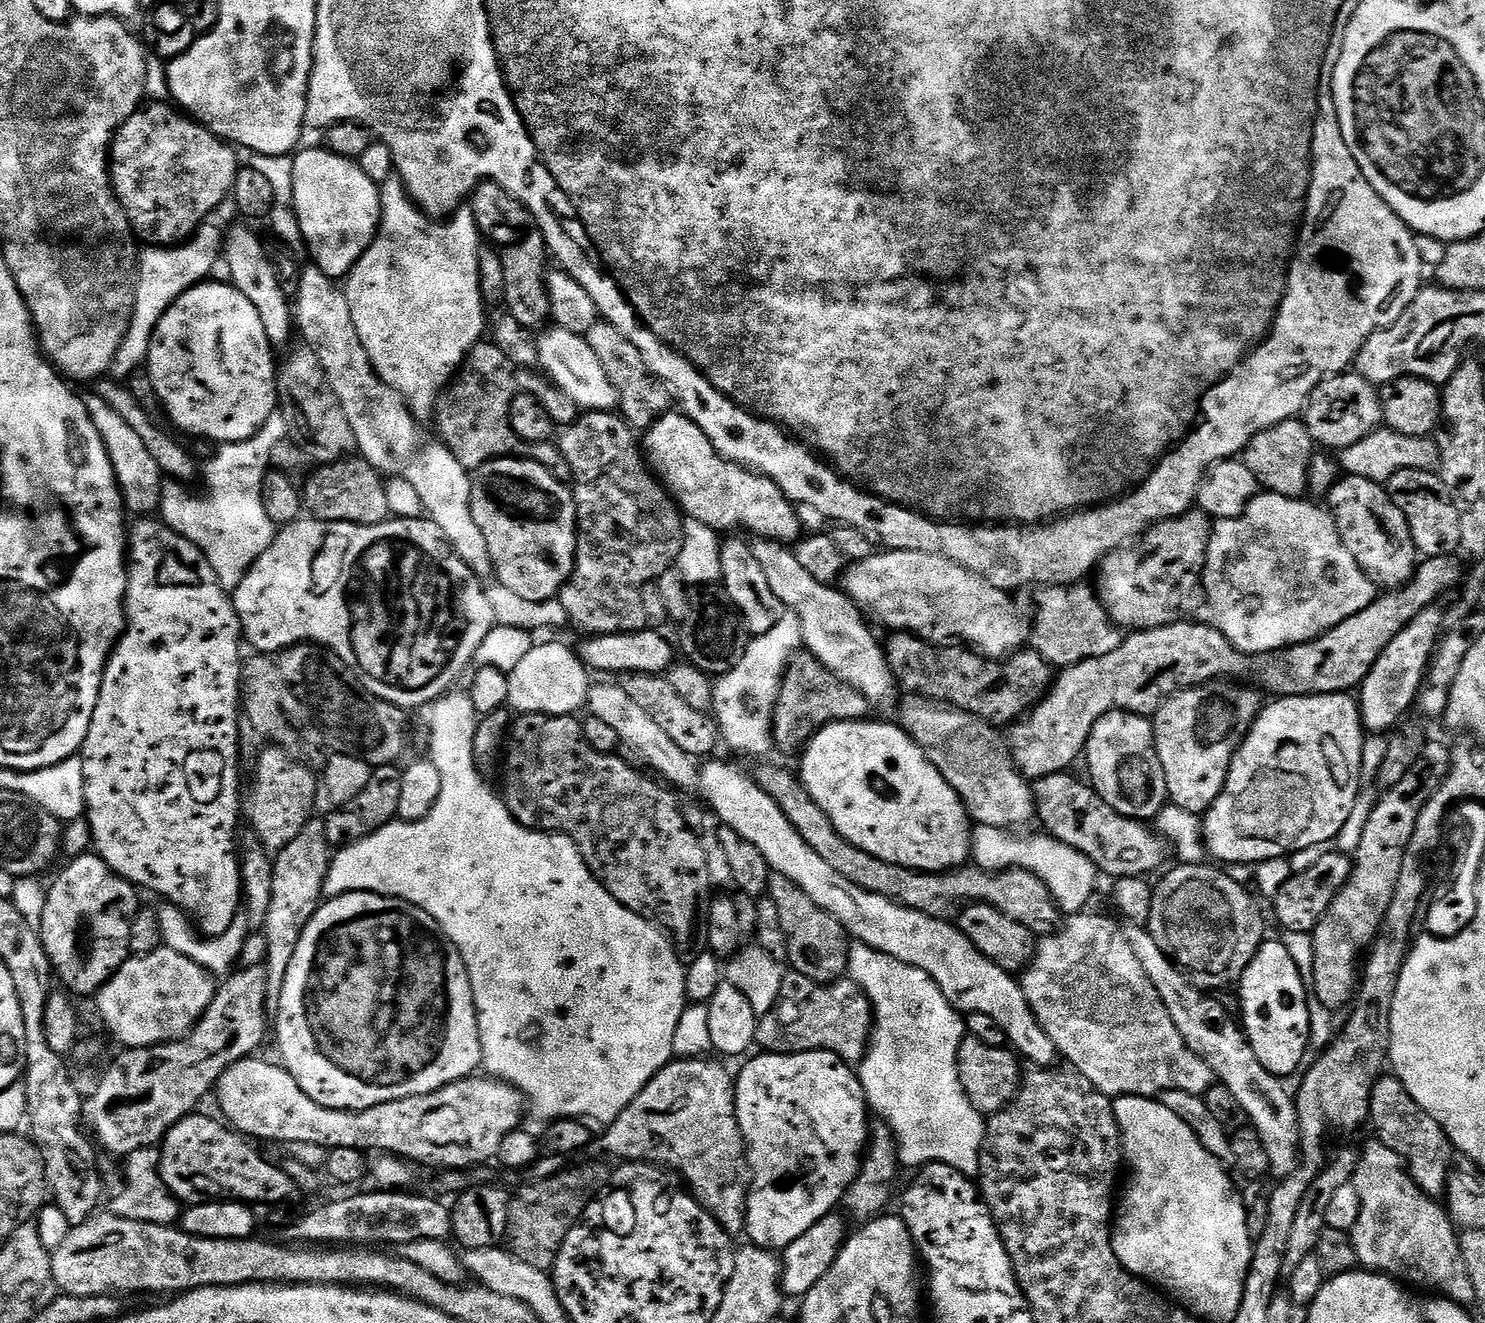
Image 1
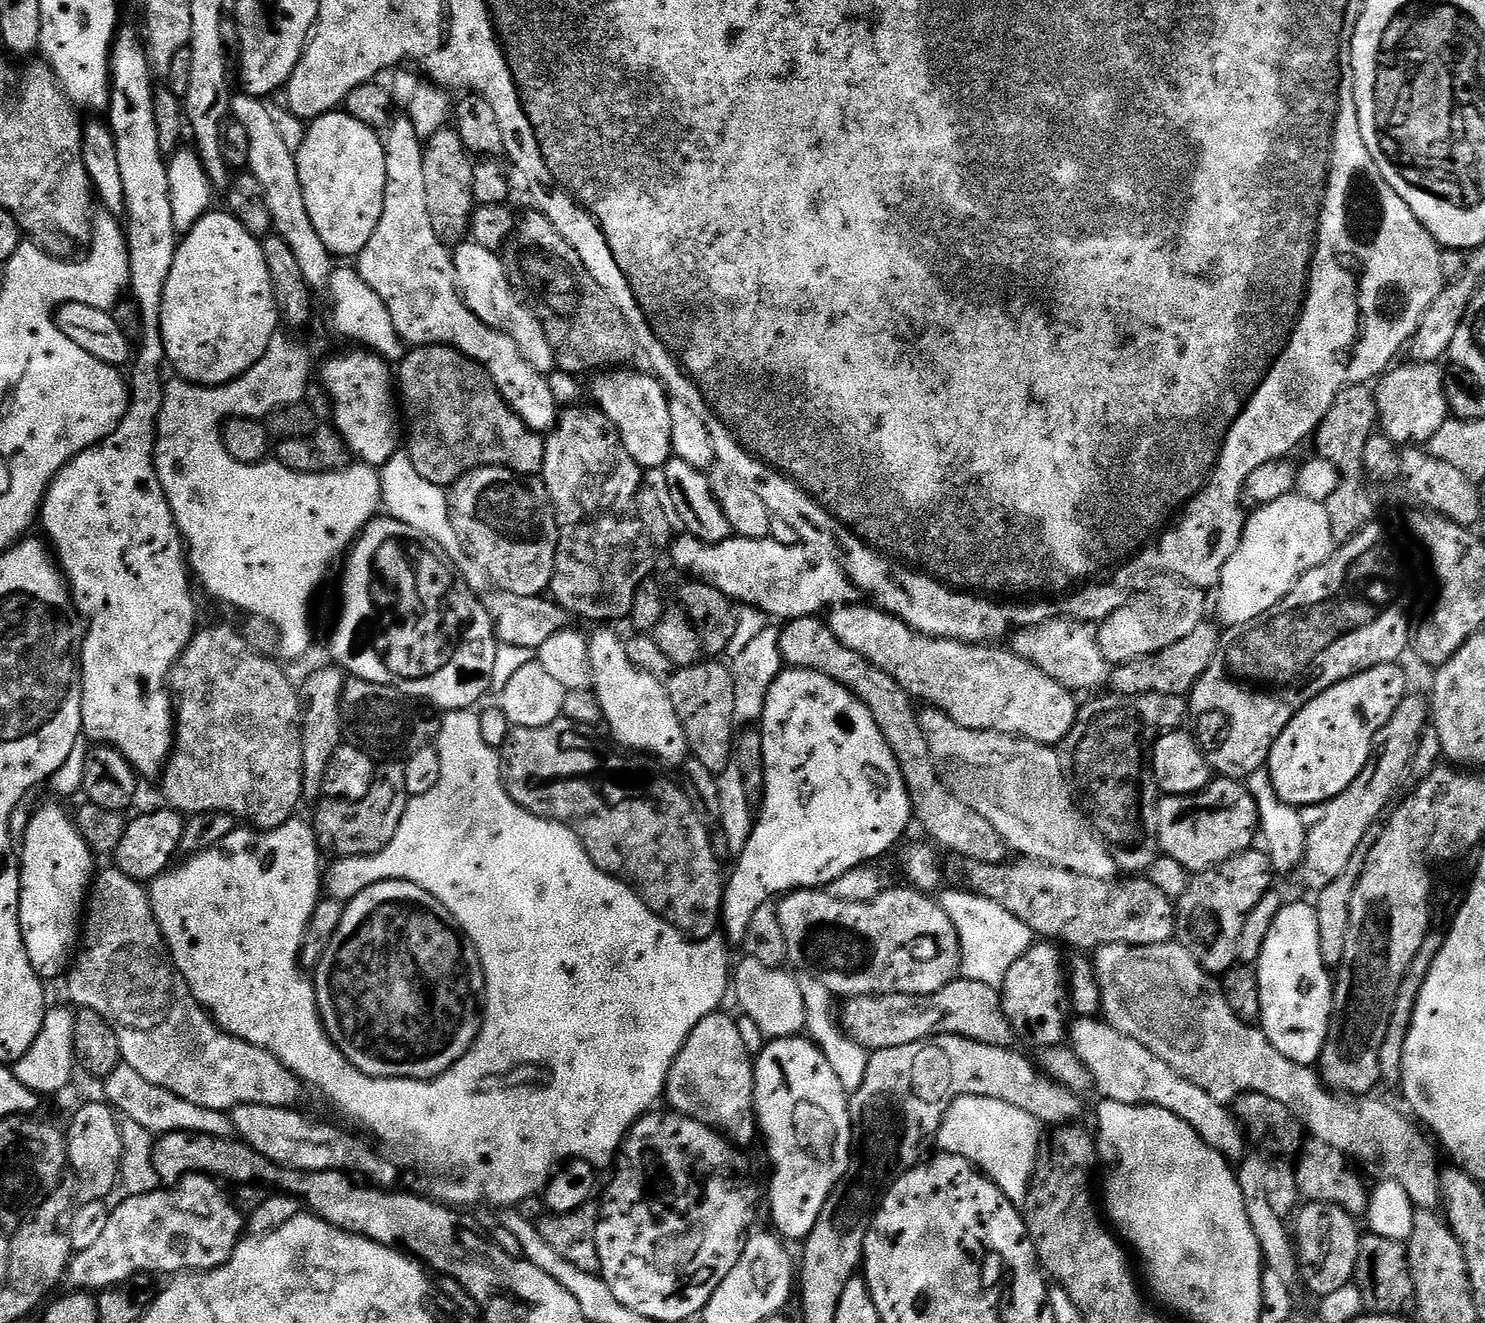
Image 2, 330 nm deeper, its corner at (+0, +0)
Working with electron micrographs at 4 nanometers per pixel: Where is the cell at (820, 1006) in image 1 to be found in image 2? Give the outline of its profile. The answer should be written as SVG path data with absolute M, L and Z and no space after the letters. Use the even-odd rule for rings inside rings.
M963 978L951 980L934 994L911 996L853 996L843 1005L838 1019L848 1037L864 1048L877 1052L883 1048L906 1046L910 1042L928 1040L931 1036L965 1036L999 1048L1012 1048L1018 1037L1006 1014L999 991L982 982Z

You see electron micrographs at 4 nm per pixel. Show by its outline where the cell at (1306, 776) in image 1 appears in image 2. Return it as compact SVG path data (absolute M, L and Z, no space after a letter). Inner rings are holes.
M1399 663L1374 666L1368 672L1360 672L1357 676L1330 686L1325 692L1318 694L1318 698L1309 702L1290 721L1286 730L1282 730L1270 750L1266 770L1276 793L1284 802L1297 810L1315 804L1327 804L1329 800L1340 796L1342 790L1346 790L1346 786L1350 786L1354 778L1358 778L1358 774L1362 774L1366 762L1372 756L1372 743L1378 730L1382 730L1382 726L1390 722L1394 710L1398 710L1404 697L1409 695L1408 676L1400 667Z

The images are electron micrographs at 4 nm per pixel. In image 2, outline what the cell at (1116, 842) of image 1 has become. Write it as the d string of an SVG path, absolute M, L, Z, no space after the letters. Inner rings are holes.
M1216 778L1207 788L1200 792L1191 792L1188 796L1165 795L1158 806L1158 842L1160 851L1165 856L1174 858L1174 862L1182 862L1189 874L1199 874L1226 862L1230 858L1240 856L1249 851L1258 840L1260 832L1260 815L1258 802L1254 798L1247 783L1227 778Z

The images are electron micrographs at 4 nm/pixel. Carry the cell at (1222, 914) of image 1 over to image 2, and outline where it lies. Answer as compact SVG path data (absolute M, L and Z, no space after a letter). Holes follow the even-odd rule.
M1249 850L1210 870L1193 875L1186 894L1176 904L1176 930L1179 943L1207 972L1223 974L1238 963L1238 940L1246 916L1273 887L1274 869L1263 851Z

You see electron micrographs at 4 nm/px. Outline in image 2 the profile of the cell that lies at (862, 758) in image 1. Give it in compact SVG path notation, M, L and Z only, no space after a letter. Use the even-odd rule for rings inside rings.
M785 667L780 671L778 678L766 694L764 712L759 718L758 730L762 734L762 754L764 755L764 803L759 809L758 819L752 825L752 833L746 846L735 857L736 869L730 872L724 886L722 932L727 943L732 946L743 945L746 930L750 926L750 918L754 918L754 910L758 910L758 906L775 901L789 892L823 889L838 878L842 878L846 870L854 870L863 864L876 862L879 856L886 855L903 838L908 823L911 825L914 820L912 799L908 793L904 775L894 758L892 747L886 742L882 730L878 730L870 710L854 693L842 687L838 682L826 678L826 674L818 674L814 670L805 668L790 667Z

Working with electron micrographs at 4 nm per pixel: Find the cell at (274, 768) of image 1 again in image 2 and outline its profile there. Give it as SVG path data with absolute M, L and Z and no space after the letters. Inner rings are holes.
M216 624L213 628L201 627L186 646L176 663L170 677L170 691L175 700L174 708L174 751L164 765L164 796L171 807L184 814L197 812L228 812L237 821L247 822L253 829L267 830L277 828L297 815L296 807L304 796L304 775L302 774L302 696L288 676L272 660L267 660L260 652L255 652L238 633L224 624Z

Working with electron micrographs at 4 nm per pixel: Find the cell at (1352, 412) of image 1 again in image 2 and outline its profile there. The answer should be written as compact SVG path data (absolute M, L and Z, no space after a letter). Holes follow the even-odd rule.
M1407 363L1401 368L1385 371L1375 385L1378 424L1383 435L1390 437L1395 444L1424 446L1450 418L1448 399L1444 393L1446 372L1440 369L1439 363Z

